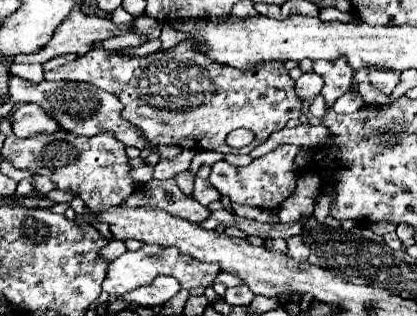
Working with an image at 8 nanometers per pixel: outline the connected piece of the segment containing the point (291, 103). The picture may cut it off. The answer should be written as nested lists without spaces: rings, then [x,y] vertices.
[[[179,43],[173,49],[159,51],[149,57],[127,57],[119,51],[109,49],[91,49],[89,55],[77,57],[75,61],[45,73],[47,81],[83,81],[95,83],[95,87],[105,89],[119,97],[123,103],[121,117],[129,123],[137,125],[151,145],[179,145],[185,149],[211,149],[219,153],[241,153],[225,143],[229,131],[237,127],[247,127],[255,133],[255,141],[247,145],[247,153],[253,151],[259,143],[267,141],[267,137],[283,129],[289,119],[297,119],[301,115],[301,103],[293,91],[293,79],[287,75],[283,63],[261,63],[257,71],[237,71],[233,67],[221,67],[221,63],[213,63],[213,59],[205,59],[201,51],[193,51],[189,43]]]

